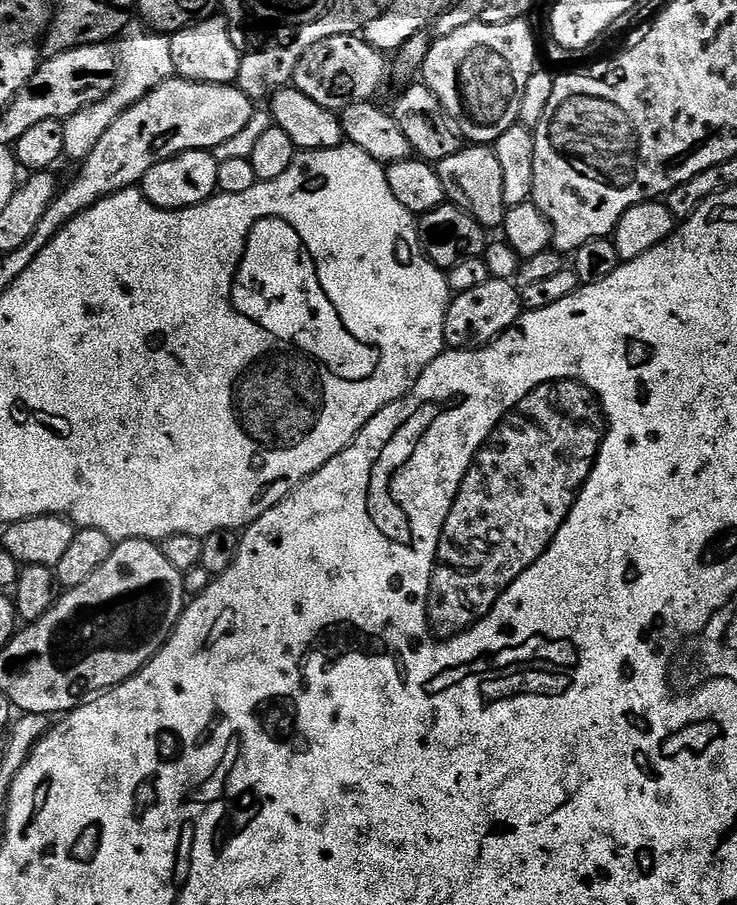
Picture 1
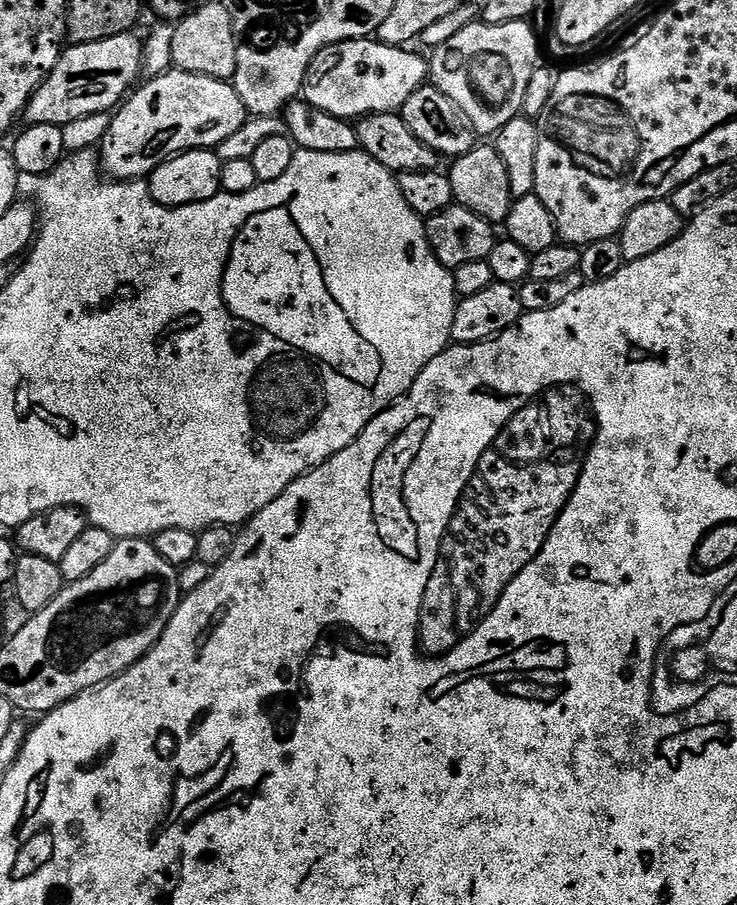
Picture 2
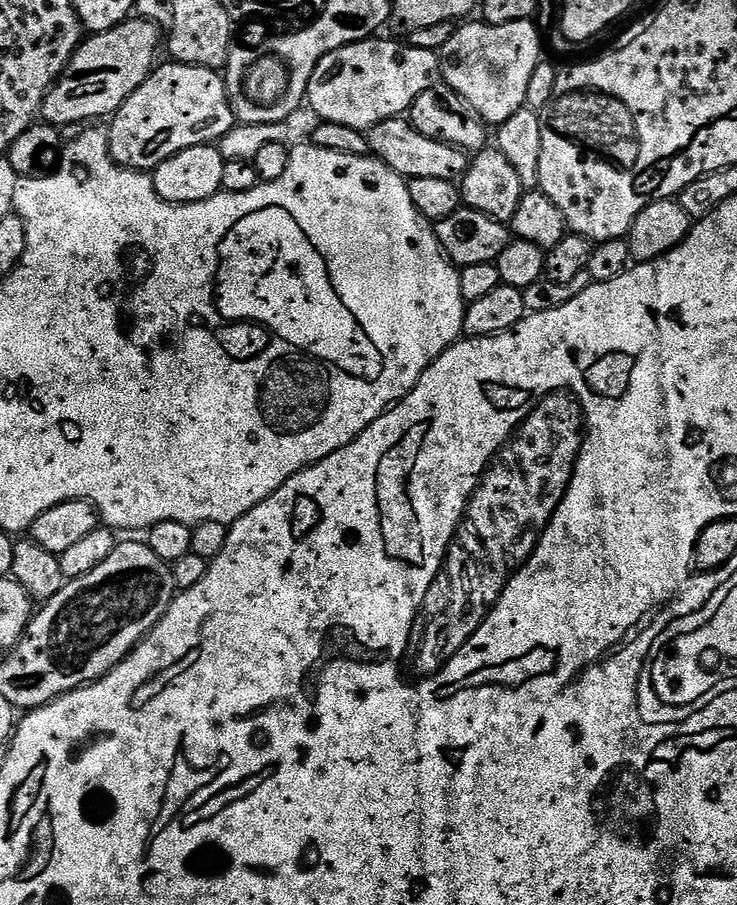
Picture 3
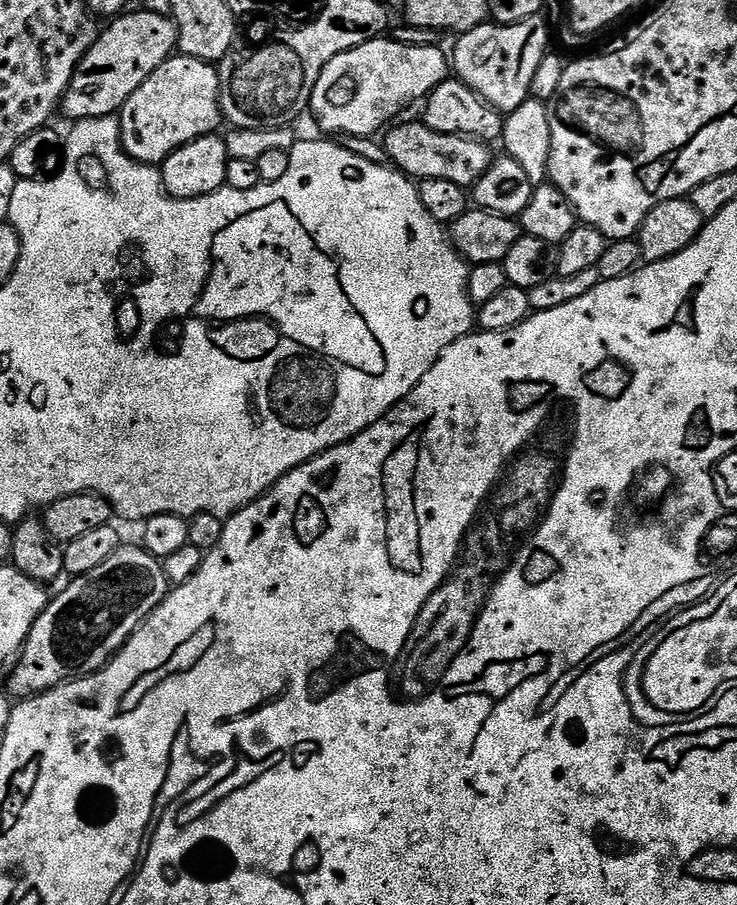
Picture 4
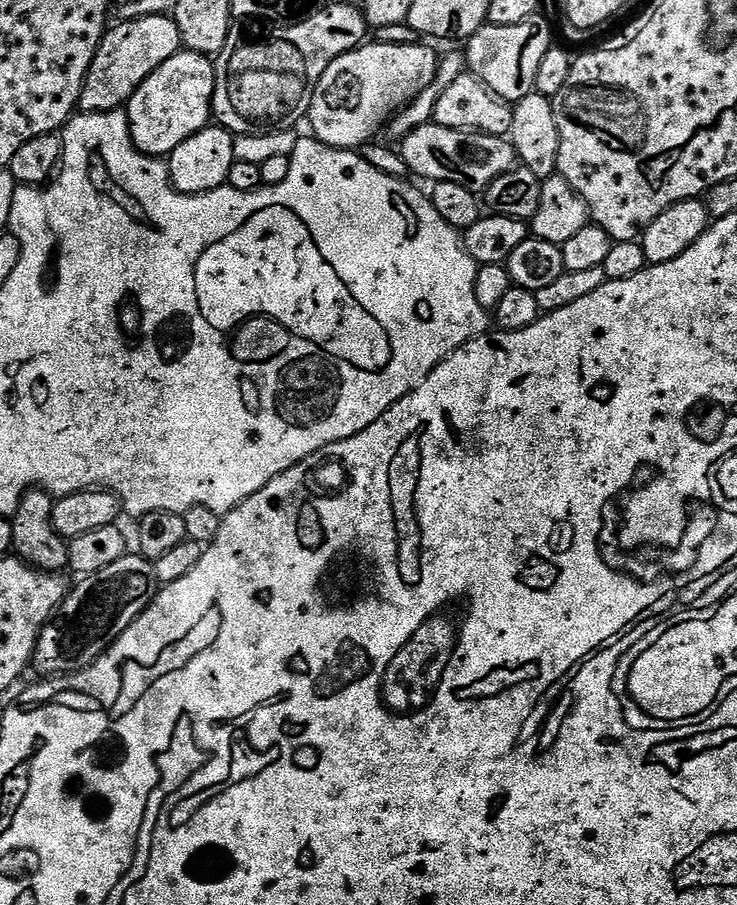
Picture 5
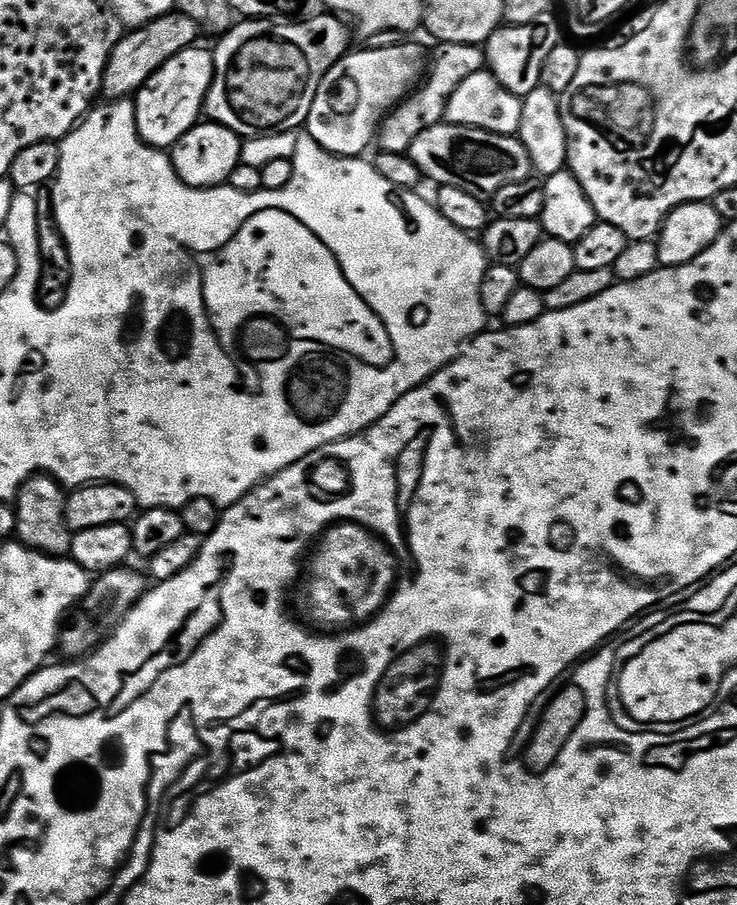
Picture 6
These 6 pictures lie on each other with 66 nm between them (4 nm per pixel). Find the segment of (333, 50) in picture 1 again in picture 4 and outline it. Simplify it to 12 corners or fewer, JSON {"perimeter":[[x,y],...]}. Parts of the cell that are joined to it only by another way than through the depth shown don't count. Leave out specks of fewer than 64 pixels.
{"perimeter":[[379,36],[326,65],[322,129],[373,137],[449,79],[439,46]]}

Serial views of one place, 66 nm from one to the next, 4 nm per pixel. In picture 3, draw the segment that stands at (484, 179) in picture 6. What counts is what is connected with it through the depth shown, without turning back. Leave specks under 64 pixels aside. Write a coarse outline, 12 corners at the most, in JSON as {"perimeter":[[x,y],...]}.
{"perimeter":[[408,118],[367,129],[369,153],[408,180],[459,181],[463,148]]}

